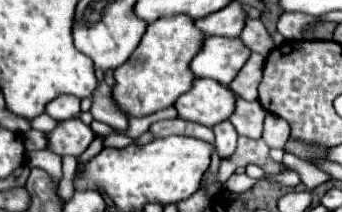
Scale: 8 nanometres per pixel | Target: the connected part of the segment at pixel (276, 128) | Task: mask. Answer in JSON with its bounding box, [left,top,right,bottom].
[263,115,291,150]

